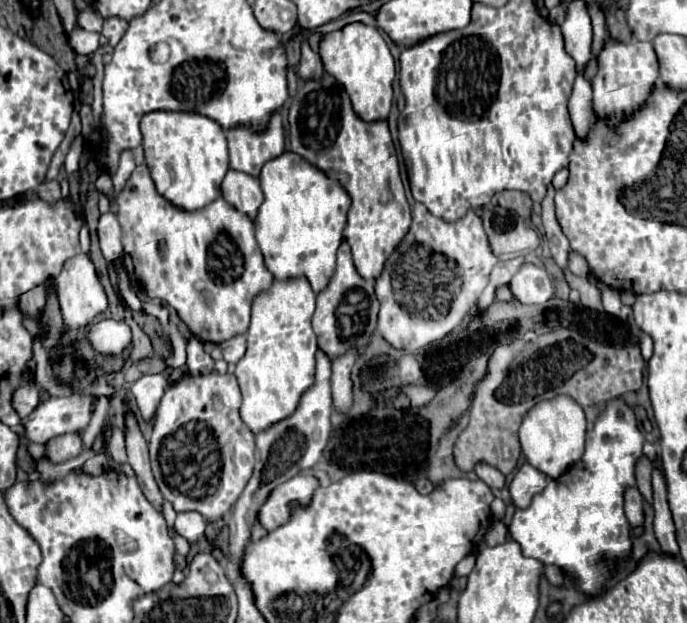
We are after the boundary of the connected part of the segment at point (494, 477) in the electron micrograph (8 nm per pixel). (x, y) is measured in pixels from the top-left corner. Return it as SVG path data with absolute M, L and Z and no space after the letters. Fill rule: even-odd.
M477 464L475 466L475 474L477 474L477 478L479 480L483 480L489 488L503 488L505 486L505 476L497 470L497 468L493 468L493 466L489 466L489 464Z

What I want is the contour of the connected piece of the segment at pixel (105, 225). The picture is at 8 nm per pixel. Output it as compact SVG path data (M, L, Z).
M113 212L101 214L97 234L99 234L99 244L101 244L101 252L103 252L105 260L113 262L115 258L121 258L121 254L123 254L121 226L119 226L117 216Z

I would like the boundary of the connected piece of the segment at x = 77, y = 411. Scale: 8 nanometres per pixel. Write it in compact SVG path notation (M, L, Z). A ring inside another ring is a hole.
M71 394L71 396L51 396L41 402L25 420L23 426L27 430L29 442L47 444L49 440L83 432L93 416L91 398L85 394Z

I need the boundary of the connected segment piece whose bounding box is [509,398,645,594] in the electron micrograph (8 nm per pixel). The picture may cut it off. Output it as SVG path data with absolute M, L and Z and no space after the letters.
M619 398L611 400L605 412L595 422L595 428L587 432L583 458L573 464L563 476L549 480L547 488L533 498L529 508L515 510L509 532L513 540L519 542L523 554L541 560L543 564L555 564L563 572L575 576L577 590L599 594L613 570L613 562L617 558L627 558L631 552L629 524L623 512L623 488L635 486L635 462L643 454L643 444L645 438L637 428L633 410Z

